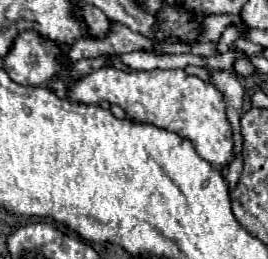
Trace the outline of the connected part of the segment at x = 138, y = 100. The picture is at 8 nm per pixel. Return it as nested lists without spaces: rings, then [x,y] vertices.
[[[103,66],[85,78],[73,80],[67,88],[67,96],[79,104],[99,104],[99,100],[107,100],[109,104],[121,106],[131,120],[171,130],[181,138],[191,140],[197,154],[203,160],[209,160],[215,168],[225,168],[225,164],[229,164],[229,156],[233,156],[233,134],[229,132],[221,92],[215,86],[205,84],[201,78],[189,76],[185,70],[125,72],[115,66]]]

